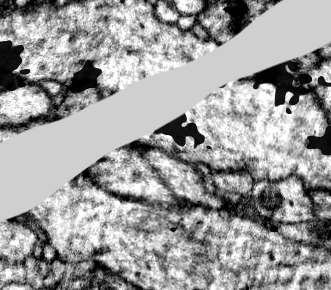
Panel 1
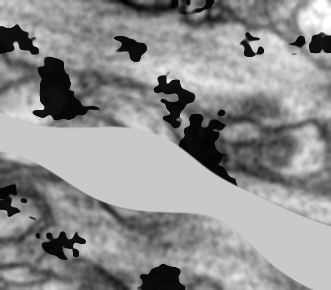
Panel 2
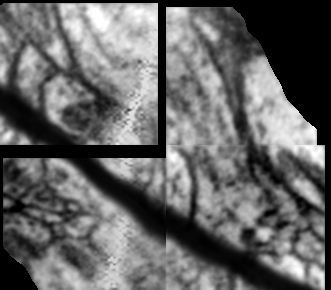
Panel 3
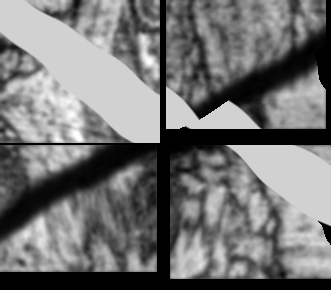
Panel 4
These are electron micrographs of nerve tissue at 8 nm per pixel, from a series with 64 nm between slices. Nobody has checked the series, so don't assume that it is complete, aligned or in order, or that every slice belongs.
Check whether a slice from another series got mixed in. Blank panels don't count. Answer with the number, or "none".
none

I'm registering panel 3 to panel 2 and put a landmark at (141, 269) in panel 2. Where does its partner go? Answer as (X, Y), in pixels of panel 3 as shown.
(226, 154)

